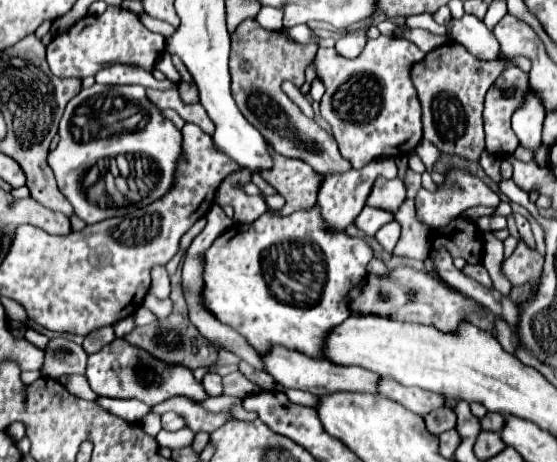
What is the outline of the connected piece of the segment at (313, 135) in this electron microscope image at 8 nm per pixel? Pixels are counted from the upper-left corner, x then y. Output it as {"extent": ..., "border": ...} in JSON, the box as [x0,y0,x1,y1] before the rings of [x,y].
{"extent":[229,19,351,173],"border":[[[245,19],[235,33],[231,33],[231,57],[229,57],[229,71],[231,71],[231,91],[233,91],[233,99],[237,103],[237,107],[241,109],[241,113],[263,133],[263,137],[275,147],[277,153],[285,155],[285,157],[295,157],[295,159],[303,159],[305,163],[313,165],[313,169],[317,169],[319,173],[345,173],[351,167],[351,163],[339,153],[335,139],[323,131],[313,119],[305,117],[301,113],[301,109],[281,91],[281,83],[287,79],[305,79],[305,65],[309,57],[313,57],[315,53],[315,45],[301,45],[295,43],[291,39],[287,39],[281,31],[267,31],[261,29],[261,25],[257,25],[255,19]]]}

